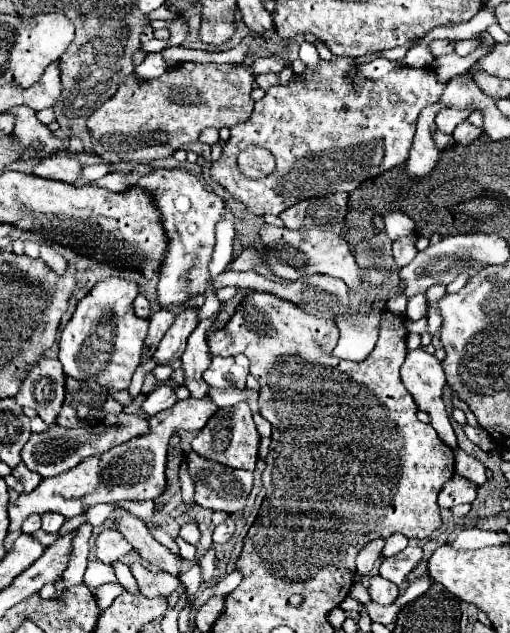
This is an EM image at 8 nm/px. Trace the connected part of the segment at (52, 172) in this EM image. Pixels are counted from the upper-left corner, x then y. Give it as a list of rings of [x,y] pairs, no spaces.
[[[76,155],[48,157],[34,167],[34,175],[64,181],[64,183],[76,183],[82,177],[82,165]]]

